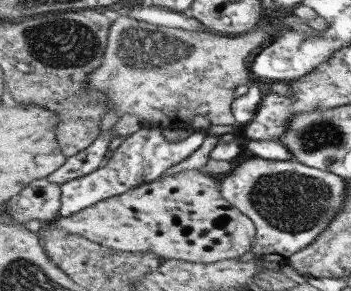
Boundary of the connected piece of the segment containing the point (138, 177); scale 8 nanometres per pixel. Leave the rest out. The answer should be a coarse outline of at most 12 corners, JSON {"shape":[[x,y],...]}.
{"shape":[[141,127],[106,165],[60,185],[60,217],[156,180],[206,132]]}

